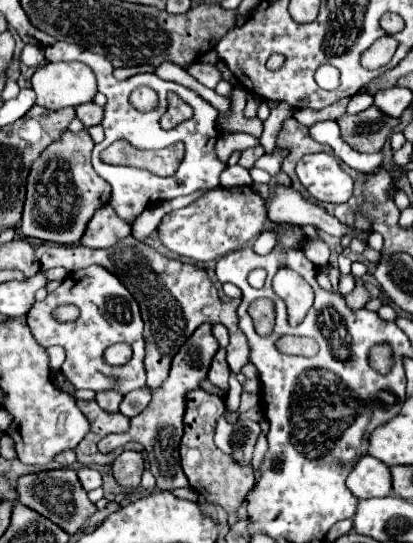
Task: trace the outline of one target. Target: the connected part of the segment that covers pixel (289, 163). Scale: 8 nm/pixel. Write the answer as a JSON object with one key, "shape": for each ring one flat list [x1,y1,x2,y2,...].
{"shape":[[288,118,282,122,282,128,278,132,276,138,276,146,288,150,286,158,282,160,282,170,290,176,292,184,298,184,298,176,294,172,296,162,304,156,304,154,318,153,324,151,331,153,332,149,324,144,318,144,316,140,312,140,312,136,308,134,308,126,300,124,296,118]]}

